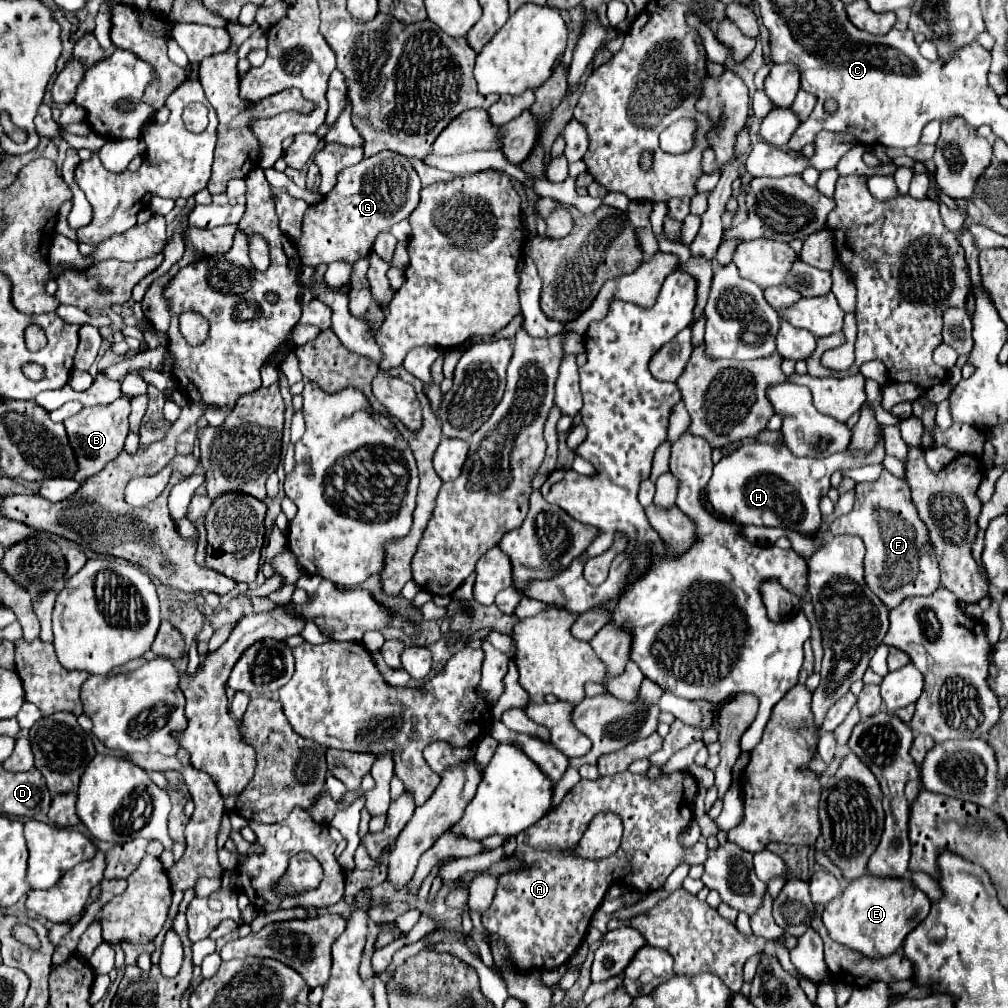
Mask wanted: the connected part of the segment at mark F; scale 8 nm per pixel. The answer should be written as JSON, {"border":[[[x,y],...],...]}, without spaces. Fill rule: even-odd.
{"border":[[[888,471],[882,473],[882,477],[874,483],[858,483],[856,485],[856,503],[854,509],[848,515],[840,515],[830,525],[832,535],[856,535],[866,545],[866,557],[864,557],[864,579],[866,585],[884,601],[888,609],[894,609],[908,597],[916,595],[932,595],[940,587],[940,571],[936,565],[936,557],[932,553],[932,543],[928,541],[928,531],[924,529],[924,523],[920,521],[916,507],[912,505],[908,483],[890,475]]]}

